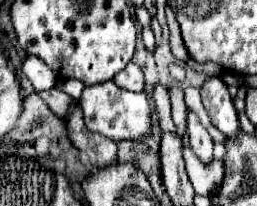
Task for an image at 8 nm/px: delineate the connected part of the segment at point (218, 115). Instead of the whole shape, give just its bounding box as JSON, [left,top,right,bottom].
[201,76,239,138]

